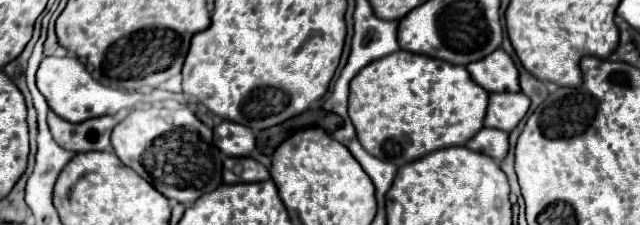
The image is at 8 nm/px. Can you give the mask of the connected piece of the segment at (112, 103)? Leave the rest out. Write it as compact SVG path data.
M73 56L43 58L43 62L37 70L37 86L39 86L39 92L45 96L49 108L57 116L65 118L67 122L85 122L89 118L117 114L123 108L135 108L139 102L145 102L145 96L141 96L141 94L127 94L127 92L99 84L85 70L85 66Z

